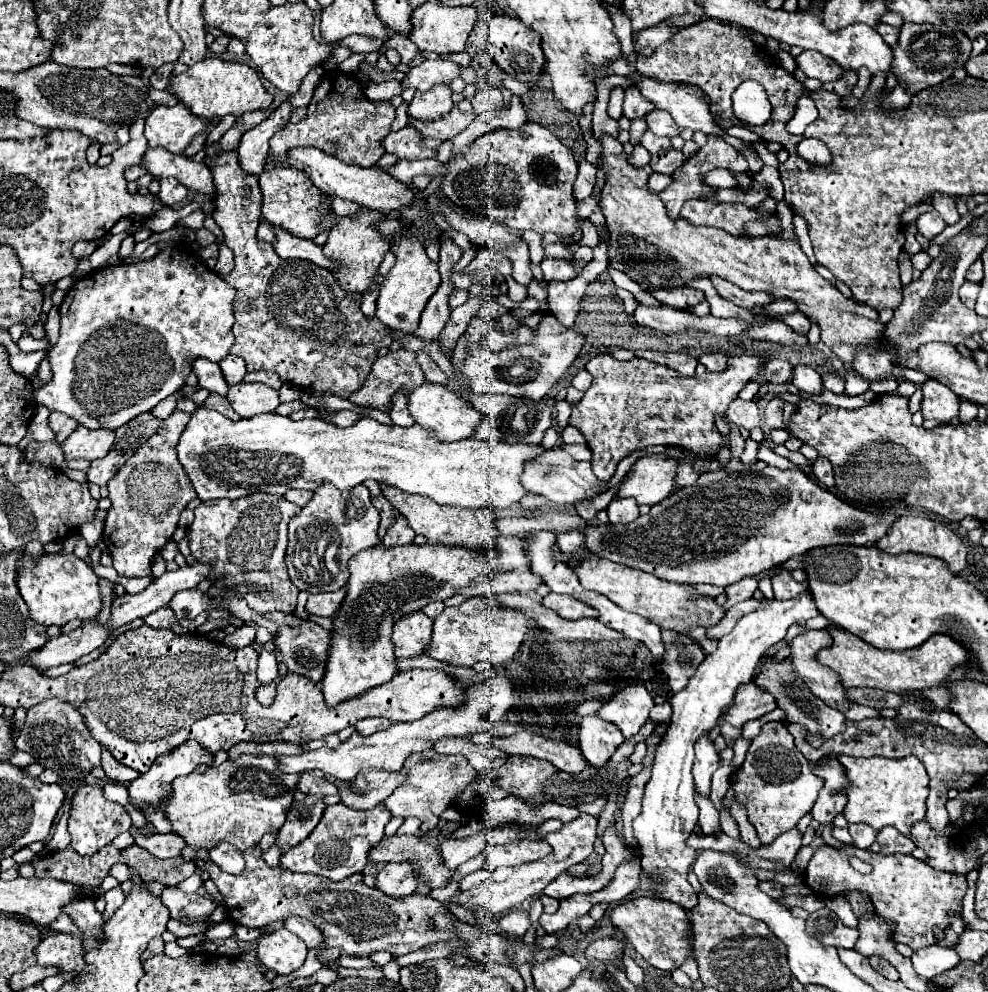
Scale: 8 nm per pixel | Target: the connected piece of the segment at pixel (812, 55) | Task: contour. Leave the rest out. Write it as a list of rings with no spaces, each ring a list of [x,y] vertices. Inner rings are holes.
[[[804,51],[796,57],[796,65],[806,73],[810,79],[824,81],[836,81],[844,75],[844,69],[840,65],[834,65],[830,57],[824,57],[818,51]]]

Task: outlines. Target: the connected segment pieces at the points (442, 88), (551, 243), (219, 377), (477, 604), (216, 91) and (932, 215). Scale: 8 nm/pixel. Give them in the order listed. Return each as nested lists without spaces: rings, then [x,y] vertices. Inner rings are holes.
[[[434,85],[424,93],[414,93],[414,99],[408,105],[408,115],[412,119],[438,119],[450,113],[452,109],[452,89],[450,85]]]
[[[544,235],[546,257],[566,257],[572,259],[572,253],[558,241],[558,235]]]
[[[194,361],[194,373],[200,379],[200,387],[208,389],[210,393],[228,395],[228,383],[218,365],[212,361]]]
[[[472,597],[458,607],[446,607],[434,619],[432,641],[424,649],[424,655],[454,667],[472,667],[478,661],[488,661],[490,665],[504,665],[512,661],[529,628],[529,621],[524,615],[507,610],[496,599]]]
[[[204,59],[192,65],[186,73],[176,75],[170,79],[172,89],[176,91],[176,97],[190,107],[190,111],[202,119],[212,117],[224,117],[224,115],[242,115],[248,111],[258,109],[270,109],[272,95],[262,87],[258,73],[244,65],[244,63],[232,63],[222,59]]]
[[[928,211],[928,213],[922,213],[918,219],[918,231],[926,237],[926,239],[934,239],[936,235],[940,235],[946,227],[946,221],[936,213],[936,211]]]

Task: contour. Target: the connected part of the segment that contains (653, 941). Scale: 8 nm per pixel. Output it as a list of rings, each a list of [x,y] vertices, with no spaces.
[[[638,897],[626,901],[612,909],[610,913],[612,923],[618,931],[624,933],[626,941],[656,969],[664,973],[672,973],[678,969],[686,959],[694,957],[694,931],[690,915],[670,901],[652,899],[652,897]]]

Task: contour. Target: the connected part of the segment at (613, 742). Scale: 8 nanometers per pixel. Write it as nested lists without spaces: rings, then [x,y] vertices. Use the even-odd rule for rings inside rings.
[[[598,715],[584,717],[580,723],[580,751],[584,759],[596,769],[608,763],[622,741],[622,733],[614,729],[614,725],[602,721]]]

